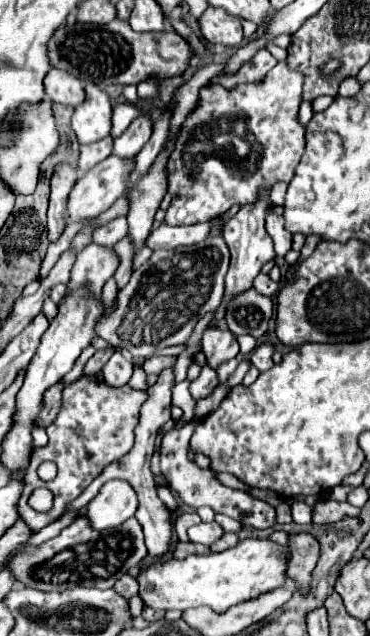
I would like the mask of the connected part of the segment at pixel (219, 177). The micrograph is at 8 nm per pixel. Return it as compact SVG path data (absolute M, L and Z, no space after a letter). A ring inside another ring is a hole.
M277 62L259 84L245 84L235 90L225 90L219 84L217 90L201 88L205 102L187 116L177 150L169 158L169 194L173 198L165 214L169 226L205 222L235 204L247 206L259 202L261 190L273 188L277 182L289 184L293 180L305 150L305 128L297 120L303 80L305 76L291 70L287 62ZM231 120L243 120L245 134L235 134L233 128L213 128ZM227 130L229 134L223 134ZM197 154L205 158L197 158Z

